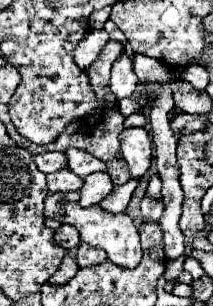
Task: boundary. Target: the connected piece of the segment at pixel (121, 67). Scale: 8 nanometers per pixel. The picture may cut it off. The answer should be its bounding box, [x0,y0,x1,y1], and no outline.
[110,53,138,101]

